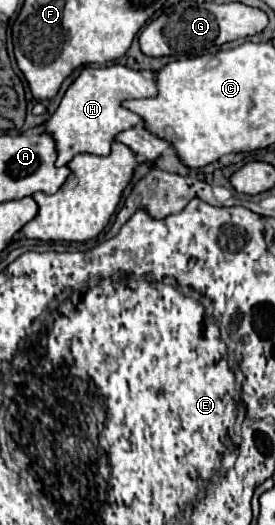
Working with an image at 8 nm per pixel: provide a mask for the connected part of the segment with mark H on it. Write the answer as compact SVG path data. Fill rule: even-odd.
M121 64L83 68L77 80L65 92L57 112L45 122L47 132L55 138L57 144L57 166L69 164L69 160L81 152L107 156L119 132L143 124L141 116L123 108L123 100L153 96L157 96L156 71L133 70Z

